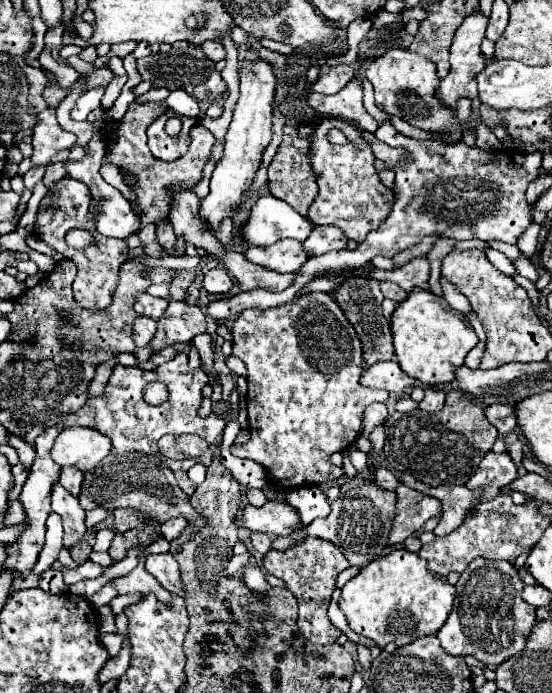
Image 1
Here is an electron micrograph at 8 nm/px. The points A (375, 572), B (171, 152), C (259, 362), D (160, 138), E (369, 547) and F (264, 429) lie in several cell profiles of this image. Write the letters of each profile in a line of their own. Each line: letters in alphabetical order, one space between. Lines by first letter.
A
B D
C F
E

